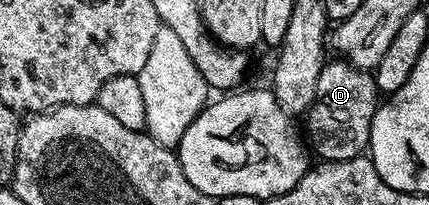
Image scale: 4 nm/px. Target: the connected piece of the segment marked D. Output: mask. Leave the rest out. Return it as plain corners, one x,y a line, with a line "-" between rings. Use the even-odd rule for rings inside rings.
342,58
332,60
323,63
320,78
316,78
316,98
309,112
305,113
304,132
315,157
347,160
367,151
372,118
380,103
380,93
369,71
359,70

